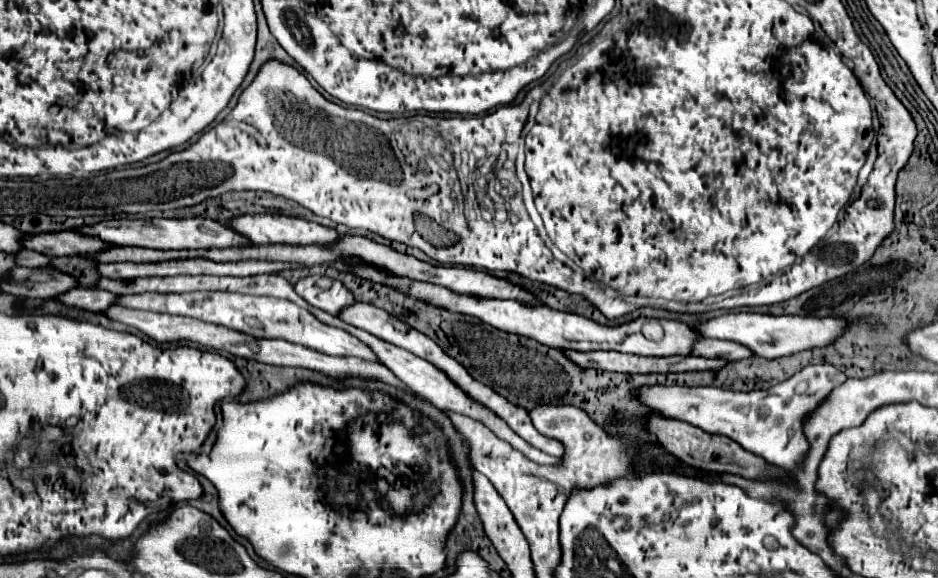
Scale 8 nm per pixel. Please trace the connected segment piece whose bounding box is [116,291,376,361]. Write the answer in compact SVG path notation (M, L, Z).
M196 291L196 293L140 293L140 295L124 295L116 299L116 305L124 305L128 309L144 309L144 311L156 311L156 313L168 313L168 315L184 315L194 317L204 323L222 325L228 329L244 331L254 337L266 337L266 339L286 339L290 343L298 343L304 347L310 347L314 351L326 353L326 355L346 355L346 357L362 357L376 361L374 353L368 351L364 343L354 339L344 329L330 327L326 323L320 323L310 311L300 309L296 303L276 297L256 297L256 295L242 295L242 293L228 293L228 291Z

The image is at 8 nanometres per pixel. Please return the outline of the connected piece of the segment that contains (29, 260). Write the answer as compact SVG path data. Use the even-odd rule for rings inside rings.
M20 249L18 253L12 253L12 257L22 267L44 267L44 265L50 263L50 257L46 257L42 253L36 253L36 251L32 253L28 249Z

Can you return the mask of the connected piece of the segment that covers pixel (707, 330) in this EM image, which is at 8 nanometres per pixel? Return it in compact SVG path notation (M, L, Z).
M726 313L716 319L704 321L700 325L694 325L692 329L698 331L706 339L724 339L724 341L734 341L750 351L754 355L764 357L764 359L778 359L786 357L810 347L822 347L832 341L836 341L846 327L844 319L838 317L800 317L800 315L760 315L760 313Z

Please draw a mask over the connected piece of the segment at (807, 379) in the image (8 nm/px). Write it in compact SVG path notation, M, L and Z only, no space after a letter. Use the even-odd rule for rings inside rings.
M824 363L824 365L808 365L802 371L798 371L794 377L790 377L788 381L778 383L766 391L740 393L740 391L718 389L718 387L676 387L676 385L662 387L662 385L654 385L654 387L642 387L638 391L638 397L648 407L660 411L664 417L686 421L690 425L696 425L696 427L708 431L708 433L726 435L728 439L740 443L746 451L750 451L758 457L764 457L768 463L778 465L788 471L796 471L796 469L800 469L804 455L808 455L808 439L804 439L804 431L802 431L804 419L808 419L808 415L812 415L812 411L816 411L816 405L822 403L840 383L844 383L844 379L846 379L846 375L842 371Z

